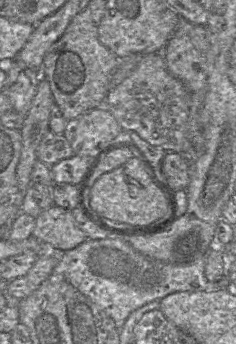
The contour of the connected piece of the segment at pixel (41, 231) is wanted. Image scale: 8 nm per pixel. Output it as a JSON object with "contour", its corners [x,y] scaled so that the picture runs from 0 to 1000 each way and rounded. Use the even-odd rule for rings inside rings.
{"contour":[[[233,596],[169,616],[153,634],[136,683],[203,712],[233,735],[305,727],[373,695],[364,680],[331,660],[305,616]]]}

